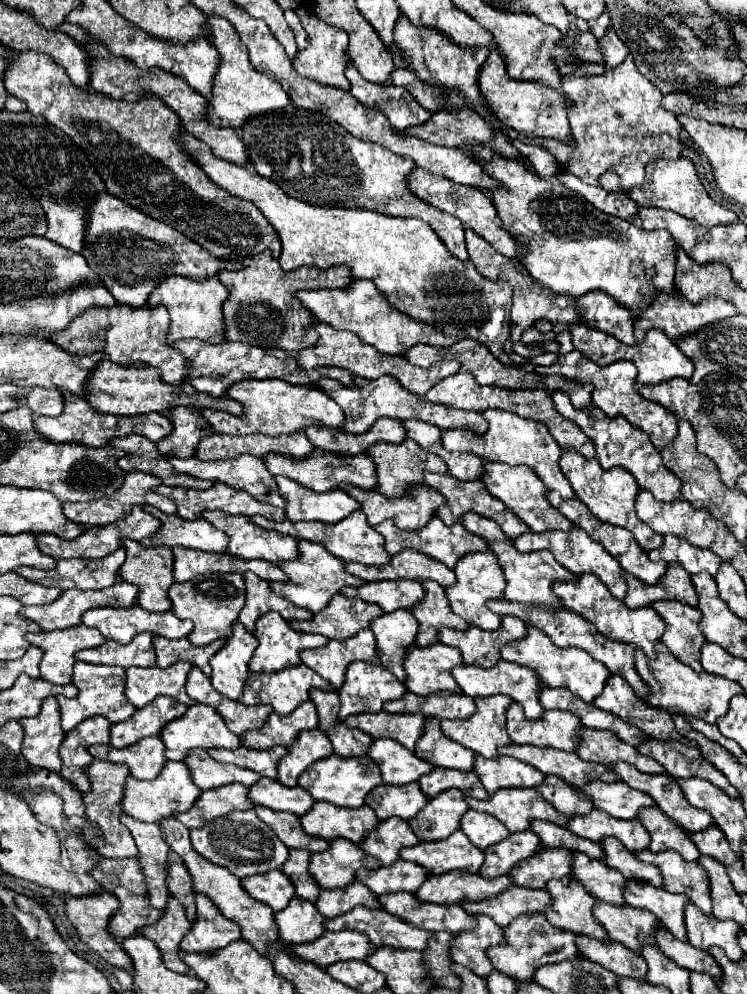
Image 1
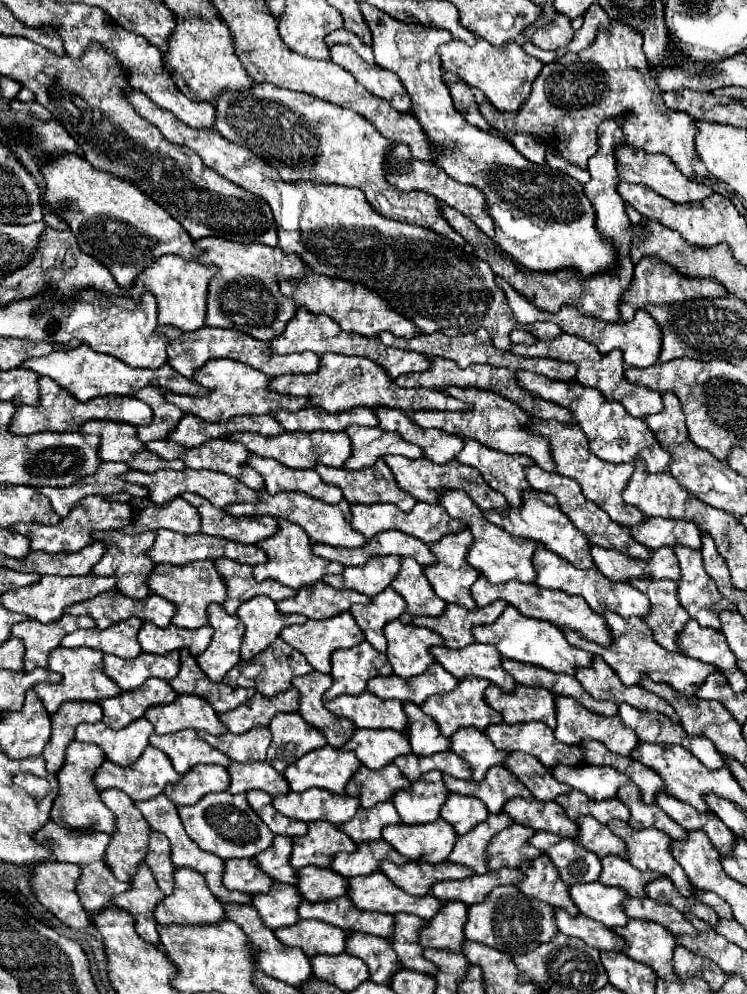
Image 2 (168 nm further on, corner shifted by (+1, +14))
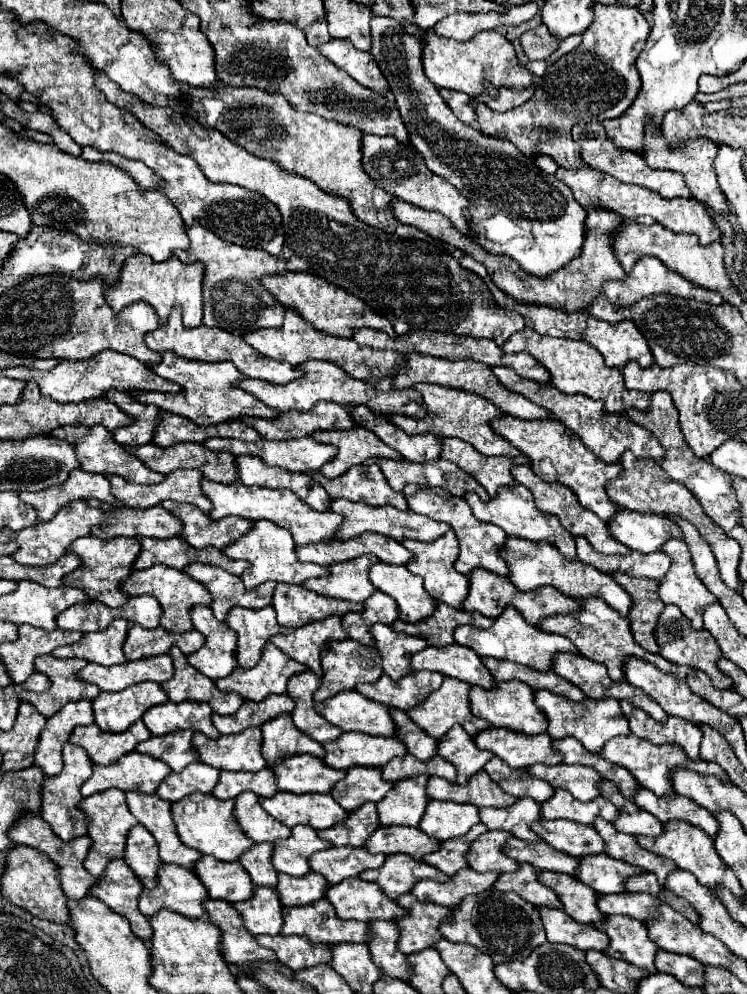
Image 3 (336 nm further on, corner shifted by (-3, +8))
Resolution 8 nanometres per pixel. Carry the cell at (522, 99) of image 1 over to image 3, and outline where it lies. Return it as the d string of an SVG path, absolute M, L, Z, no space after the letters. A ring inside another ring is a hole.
M404 24L404 28L408 34L414 34L424 44L422 48L424 74L438 88L450 88L464 92L468 96L478 96L484 92L484 80L492 82L496 88L508 86L514 90L524 90L534 84L532 74L518 64L512 44L496 30L492 32L484 30L466 42L458 42L452 38L438 36L434 30L422 30L416 24Z

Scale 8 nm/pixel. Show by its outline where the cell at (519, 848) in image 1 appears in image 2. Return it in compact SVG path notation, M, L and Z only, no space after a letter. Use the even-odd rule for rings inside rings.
M490 814L486 822L474 826L464 836L458 836L458 842L448 860L470 866L476 870L476 874L488 872L488 842L508 826L512 826L512 818L508 818L508 814Z

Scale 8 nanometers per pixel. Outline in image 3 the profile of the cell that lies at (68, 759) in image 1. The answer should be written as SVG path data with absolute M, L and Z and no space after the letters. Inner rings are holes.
M90 700L68 702L46 720L46 726L38 738L38 746L34 752L34 766L38 766L46 776L56 776L56 772L60 772L62 746L78 724L94 724Z

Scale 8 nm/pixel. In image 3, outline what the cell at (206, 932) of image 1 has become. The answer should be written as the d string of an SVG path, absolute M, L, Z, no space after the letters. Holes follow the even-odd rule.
M160 864L156 888L144 888L138 900L138 910L144 916L152 916L162 908L170 908L186 918L202 918L206 914L202 906L206 898L208 892L192 870L174 864Z

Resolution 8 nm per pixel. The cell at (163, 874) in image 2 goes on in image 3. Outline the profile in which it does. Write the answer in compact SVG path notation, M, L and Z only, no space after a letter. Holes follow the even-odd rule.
M142 824L132 826L132 830L128 832L124 862L132 868L132 872L136 872L136 878L144 888L156 886L156 870L162 862L158 856L156 840Z

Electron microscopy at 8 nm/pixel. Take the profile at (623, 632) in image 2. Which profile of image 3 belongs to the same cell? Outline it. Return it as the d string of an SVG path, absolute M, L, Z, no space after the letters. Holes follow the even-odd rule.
M588 598L588 600L576 600L576 602L580 604L580 610L576 614L548 616L548 618L544 618L544 620L538 622L538 628L544 630L544 632L552 632L552 634L560 634L560 636L568 638L576 646L576 650L578 650L580 656L604 664L608 668L608 674L610 674L612 680L624 680L622 666L624 666L624 662L626 662L628 656L636 656L640 660L646 660L646 662L658 666L660 670L664 670L668 674L680 676L682 680L692 670L692 668L684 668L684 666L672 664L672 662L660 658L658 654L644 652L644 648L640 648L640 644L636 644L636 640L632 640L628 618L620 616L614 608L610 608L608 604L604 604L604 600L600 600L600 598Z

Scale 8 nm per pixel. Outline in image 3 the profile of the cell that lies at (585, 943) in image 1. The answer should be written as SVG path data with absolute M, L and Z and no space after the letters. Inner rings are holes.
M538 908L538 912L540 912L540 920L544 924L548 942L570 944L584 952L588 952L588 950L602 952L608 946L608 936L604 936L604 932L600 932L588 924L578 924L556 908Z

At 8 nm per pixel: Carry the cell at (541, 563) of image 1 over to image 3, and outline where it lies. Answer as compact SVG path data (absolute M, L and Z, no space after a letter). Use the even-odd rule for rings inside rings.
M406 484L402 494L404 494L404 498L408 502L408 508L412 512L424 514L432 520L440 520L440 522L446 522L446 524L452 526L452 530L456 532L458 544L460 544L460 552L458 552L458 558L456 558L456 564L454 564L454 568L460 574L470 574L474 568L484 568L484 570L490 570L494 574L508 576L508 568L504 566L504 560L498 558L498 550L504 544L506 534L498 526L484 524L484 522L476 520L464 498L456 498L450 492L444 492L440 488L420 488L416 484Z

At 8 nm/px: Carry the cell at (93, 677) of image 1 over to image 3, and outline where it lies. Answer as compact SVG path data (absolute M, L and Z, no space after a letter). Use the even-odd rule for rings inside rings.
M50 654L38 656L36 658L36 672L42 672L50 678L50 688L46 692L20 692L20 700L34 704L36 710L50 718L56 714L64 704L86 698L94 700L94 696L100 694L100 690L94 684L86 684L76 678L76 674L86 666L86 660L70 658L70 660L60 660Z

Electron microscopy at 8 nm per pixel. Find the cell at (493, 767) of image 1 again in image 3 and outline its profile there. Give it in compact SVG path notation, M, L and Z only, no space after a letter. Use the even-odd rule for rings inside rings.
M452 726L438 740L438 754L456 766L456 784L466 784L470 776L484 768L484 764L494 756L492 752L476 748L472 736L466 734L464 728Z

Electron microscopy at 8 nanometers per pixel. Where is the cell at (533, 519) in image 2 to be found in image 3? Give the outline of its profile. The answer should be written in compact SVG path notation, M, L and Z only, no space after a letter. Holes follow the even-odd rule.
M512 484L510 488L500 488L496 498L490 498L488 502L482 502L476 494L468 494L464 500L468 502L468 506L472 508L472 512L478 520L496 524L510 536L518 536L518 538L524 538L530 542L550 542L560 550L560 554L564 554L568 558L576 556L576 544L574 544L572 534L560 526L556 516L544 514L534 506L534 500L532 500L532 494L528 492L528 488L522 488L520 484Z

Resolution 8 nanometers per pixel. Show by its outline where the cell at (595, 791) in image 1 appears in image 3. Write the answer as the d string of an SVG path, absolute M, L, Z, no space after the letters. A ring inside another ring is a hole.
M536 764L536 766L528 766L526 772L530 772L530 776L534 776L534 778L546 780L552 788L568 790L580 802L590 802L590 800L600 796L598 782L602 778L594 772L594 768L588 768L588 766L578 766L578 764L576 766Z

